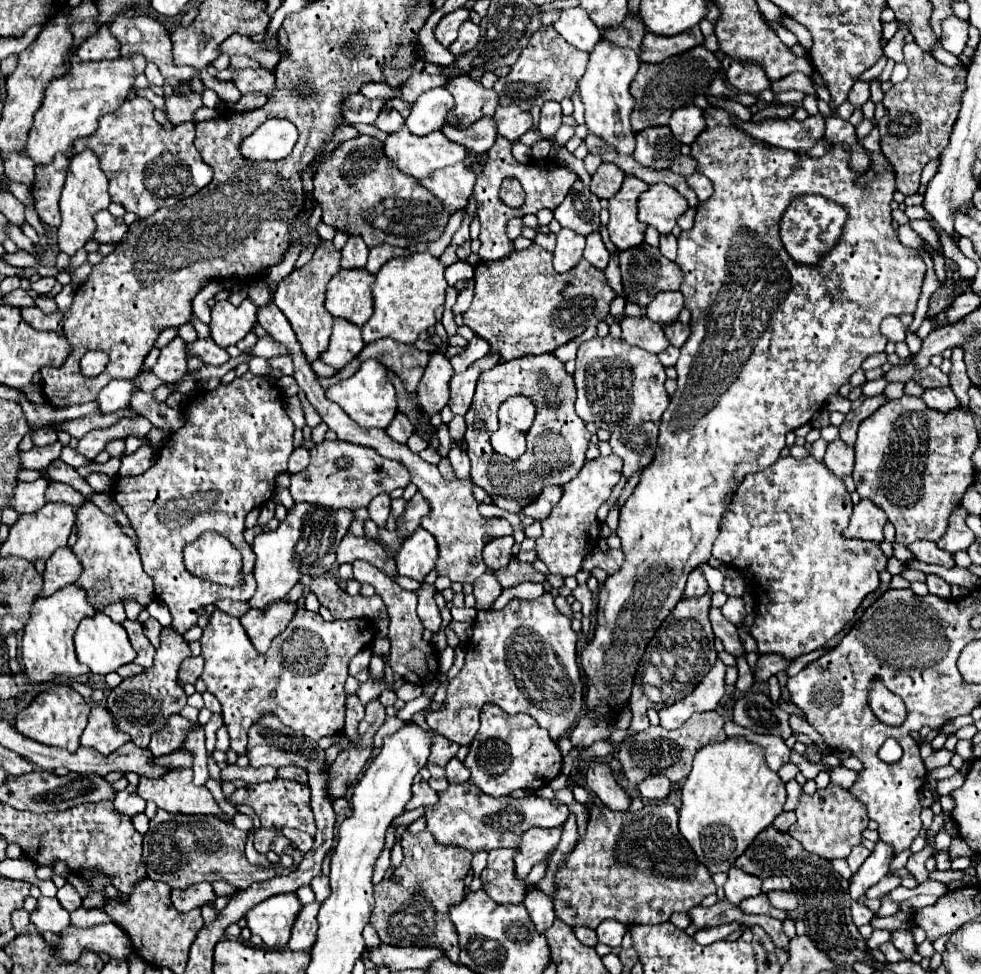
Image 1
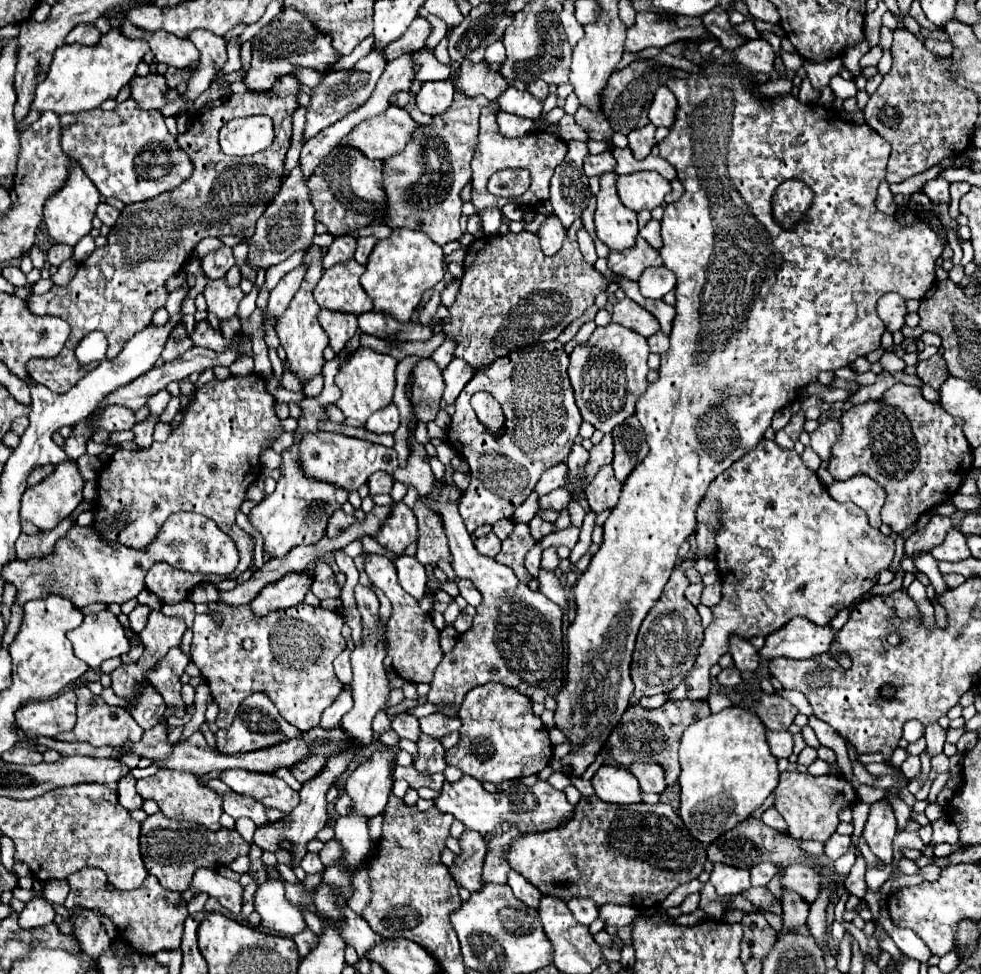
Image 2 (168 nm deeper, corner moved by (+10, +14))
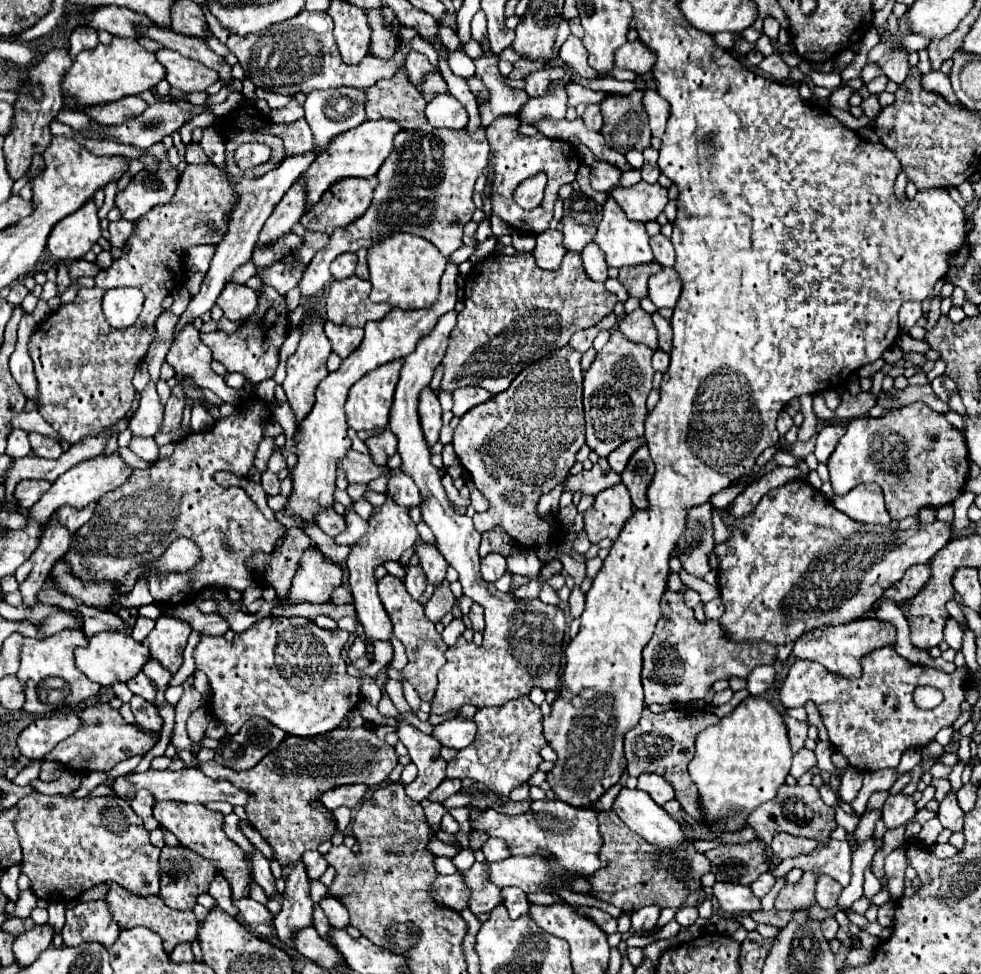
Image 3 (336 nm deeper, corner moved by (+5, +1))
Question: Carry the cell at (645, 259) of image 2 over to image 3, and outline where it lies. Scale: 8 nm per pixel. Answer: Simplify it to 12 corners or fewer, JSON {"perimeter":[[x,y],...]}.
{"perimeter":[[656,262],[620,268],[620,284],[634,298],[648,296]]}

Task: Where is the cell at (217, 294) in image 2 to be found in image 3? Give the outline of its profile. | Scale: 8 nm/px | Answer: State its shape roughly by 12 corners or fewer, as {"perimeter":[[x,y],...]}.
{"perimeter":[[228,282],[216,304],[228,320],[242,322],[256,310],[248,286]]}

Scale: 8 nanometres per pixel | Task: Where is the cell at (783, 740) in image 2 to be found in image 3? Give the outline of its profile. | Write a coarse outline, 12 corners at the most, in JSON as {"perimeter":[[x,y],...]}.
{"perimeter":[[802,748],[794,754],[790,774],[798,780],[816,766],[816,754]]}

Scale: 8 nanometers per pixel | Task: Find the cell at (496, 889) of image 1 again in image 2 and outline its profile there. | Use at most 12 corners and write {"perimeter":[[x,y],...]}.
{"perimeter":[[477,831],[459,839],[461,857],[451,867],[453,879],[479,891],[487,843]]}

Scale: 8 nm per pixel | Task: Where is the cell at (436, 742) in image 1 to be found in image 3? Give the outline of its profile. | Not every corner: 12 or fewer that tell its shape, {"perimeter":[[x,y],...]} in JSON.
{"perimeter":[[464,716],[434,728],[442,746],[470,746],[476,736],[474,720]]}

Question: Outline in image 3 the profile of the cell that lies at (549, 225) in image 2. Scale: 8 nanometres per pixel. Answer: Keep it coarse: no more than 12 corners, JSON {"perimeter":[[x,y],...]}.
{"perimeter":[[558,230],[536,236],[538,268],[558,270],[566,248]]}

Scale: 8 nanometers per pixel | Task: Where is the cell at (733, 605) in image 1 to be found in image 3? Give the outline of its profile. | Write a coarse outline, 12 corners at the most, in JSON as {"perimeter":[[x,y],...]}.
{"perimeter":[[720,598],[704,604],[704,614],[718,620],[724,612]]}

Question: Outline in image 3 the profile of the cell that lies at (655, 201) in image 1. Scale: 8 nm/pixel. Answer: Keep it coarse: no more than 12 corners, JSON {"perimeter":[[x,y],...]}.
{"perimeter":[[644,180],[614,188],[610,198],[636,222],[656,220],[666,188]]}

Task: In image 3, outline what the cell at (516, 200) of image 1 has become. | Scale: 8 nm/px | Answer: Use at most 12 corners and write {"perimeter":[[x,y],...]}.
{"perimeter":[[546,174],[526,178],[514,192],[516,204],[532,210],[542,202]]}

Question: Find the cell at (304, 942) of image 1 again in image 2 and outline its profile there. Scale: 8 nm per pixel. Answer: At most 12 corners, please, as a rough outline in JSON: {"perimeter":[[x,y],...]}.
{"perimeter":[[307,927],[293,935],[299,955],[305,957],[315,945],[317,935]]}

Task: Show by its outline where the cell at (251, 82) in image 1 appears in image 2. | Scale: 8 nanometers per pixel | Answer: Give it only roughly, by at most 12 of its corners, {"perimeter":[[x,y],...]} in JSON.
{"perimeter":[[201,31],[189,39],[201,53],[185,95],[195,101],[227,63],[223,37]]}

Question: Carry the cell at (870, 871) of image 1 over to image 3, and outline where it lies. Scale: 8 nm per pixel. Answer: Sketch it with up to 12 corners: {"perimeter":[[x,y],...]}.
{"perimeter":[[920,792],[888,796],[882,820],[888,828],[906,824],[918,812]]}

